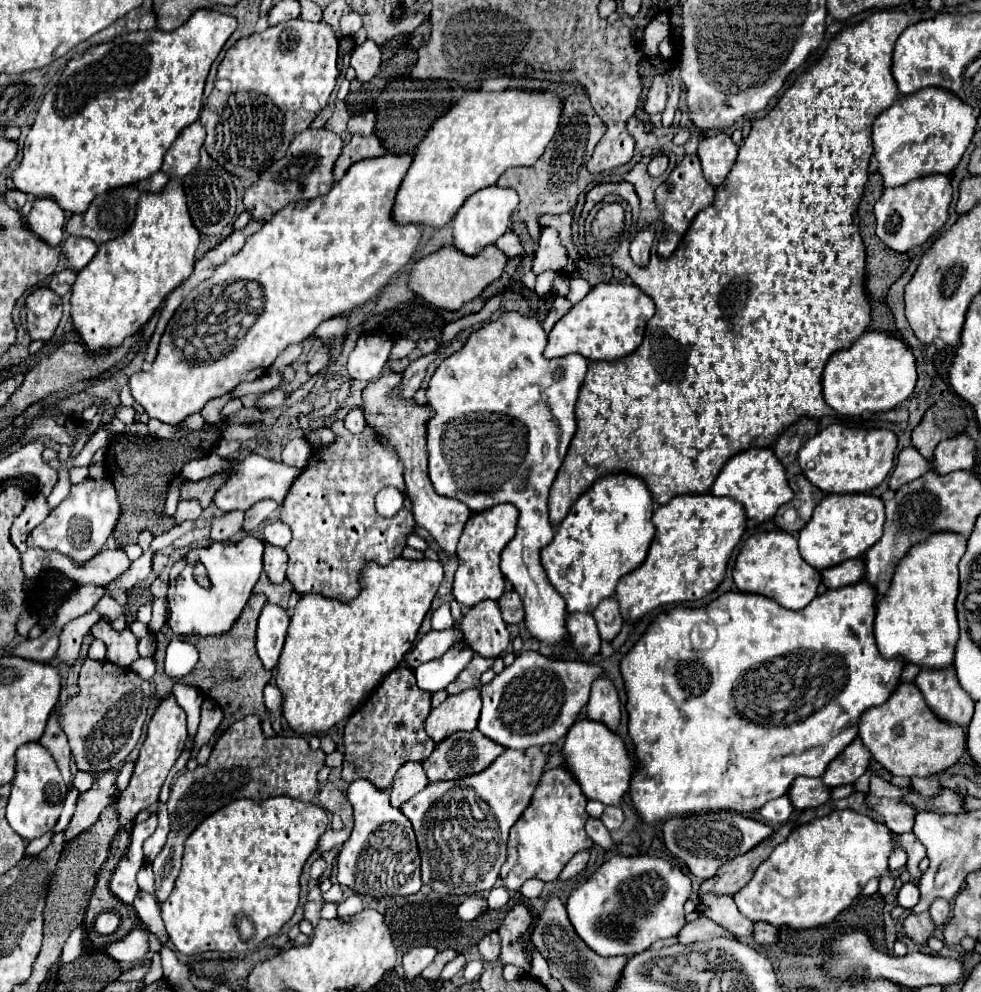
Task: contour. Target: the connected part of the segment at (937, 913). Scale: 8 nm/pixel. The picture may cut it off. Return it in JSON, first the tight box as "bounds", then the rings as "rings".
{"bounds":[930,899,950,929],"rings":[[[936,899],[934,903],[932,903],[932,907],[930,907],[930,917],[932,917],[932,921],[936,923],[936,929],[942,929],[944,925],[946,925],[946,921],[948,921],[948,913],[950,913],[950,903],[948,901],[944,901],[944,899]]]}

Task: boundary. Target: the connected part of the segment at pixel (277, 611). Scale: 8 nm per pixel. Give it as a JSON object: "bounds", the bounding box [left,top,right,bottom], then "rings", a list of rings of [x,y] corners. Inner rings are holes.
{"bounds":[256,603,290,669],"rings":[[[276,603],[264,605],[257,623],[256,650],[266,669],[274,669],[278,665],[288,623],[290,623],[290,617],[284,607]]]}

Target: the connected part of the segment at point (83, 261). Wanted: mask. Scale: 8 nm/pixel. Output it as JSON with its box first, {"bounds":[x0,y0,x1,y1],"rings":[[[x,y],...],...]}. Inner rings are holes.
{"bounds":[62,237,98,271],"rings":[[[66,237],[62,247],[64,247],[68,263],[74,271],[80,271],[82,267],[86,267],[98,251],[98,247],[90,239],[76,239],[76,237]]]}

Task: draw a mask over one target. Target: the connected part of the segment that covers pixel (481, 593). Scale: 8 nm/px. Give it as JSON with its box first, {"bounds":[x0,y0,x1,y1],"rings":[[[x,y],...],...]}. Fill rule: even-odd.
{"bounds":[452,505,518,607],"rings":[[[496,505],[492,509],[474,513],[464,525],[458,541],[458,571],[454,577],[452,595],[460,605],[474,607],[484,599],[494,599],[504,593],[504,575],[500,571],[500,551],[512,541],[518,523],[518,509],[512,505]]]}

